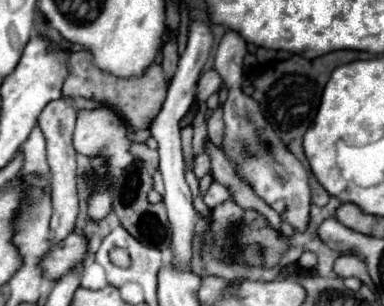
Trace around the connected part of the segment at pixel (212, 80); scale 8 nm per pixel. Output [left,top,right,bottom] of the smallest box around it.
[196,69,222,101]

